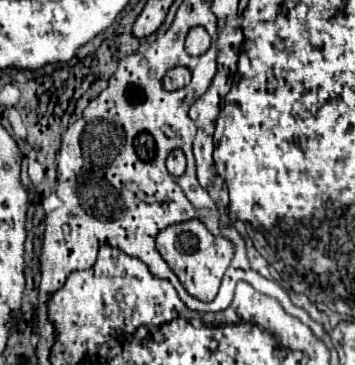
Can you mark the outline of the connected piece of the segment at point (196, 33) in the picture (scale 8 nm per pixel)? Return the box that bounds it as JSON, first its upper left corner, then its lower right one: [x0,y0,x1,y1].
[185,27,211,57]

